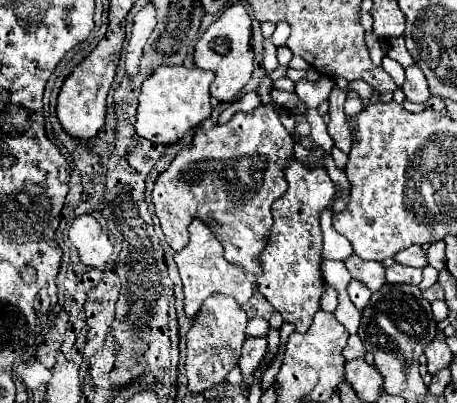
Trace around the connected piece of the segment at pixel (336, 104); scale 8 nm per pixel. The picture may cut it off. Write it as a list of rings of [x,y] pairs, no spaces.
[[[336,86],[330,94],[330,122],[328,122],[328,134],[334,140],[334,146],[338,146],[342,152],[350,152],[350,144],[352,144],[352,134],[346,122],[346,114],[344,114],[344,100],[346,94]]]

